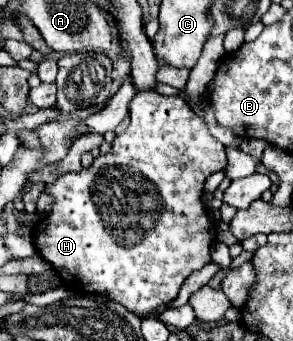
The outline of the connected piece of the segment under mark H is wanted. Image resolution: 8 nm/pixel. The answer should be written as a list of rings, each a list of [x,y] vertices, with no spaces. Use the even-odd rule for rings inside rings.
[[[138,92],[134,96],[134,100],[130,102],[130,118],[132,118],[130,126],[126,128],[126,132],[122,132],[114,138],[112,150],[108,154],[100,154],[98,158],[94,158],[94,164],[90,168],[82,168],[80,172],[66,172],[66,174],[58,176],[52,184],[46,184],[46,192],[54,198],[52,210],[32,228],[32,238],[34,238],[36,252],[46,262],[50,262],[50,266],[58,272],[58,276],[62,278],[62,284],[70,292],[74,292],[74,294],[100,294],[106,300],[118,302],[124,308],[128,308],[128,312],[142,318],[146,314],[156,312],[160,306],[168,306],[178,296],[184,280],[192,272],[200,270],[202,266],[206,266],[210,262],[210,248],[216,242],[216,226],[212,228],[212,220],[208,216],[208,208],[202,202],[202,194],[204,194],[206,176],[226,168],[226,148],[210,134],[204,118],[194,114],[180,96],[162,96],[158,92]]]

